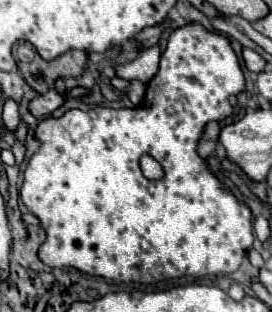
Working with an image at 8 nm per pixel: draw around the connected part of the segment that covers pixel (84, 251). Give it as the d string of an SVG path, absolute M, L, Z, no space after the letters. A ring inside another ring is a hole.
M184 26L178 28L170 34L168 40L168 48L162 52L162 60L160 60L160 70L158 74L150 80L148 88L146 88L146 98L142 102L142 108L138 110L128 110L128 108L120 108L120 110L112 110L112 108L96 108L90 112L82 112L82 110L70 110L66 112L62 118L56 120L44 120L38 124L36 128L36 136L42 142L40 150L30 158L26 172L24 172L24 182L20 188L20 198L26 204L26 208L36 214L42 222L42 228L46 230L46 242L40 246L40 260L50 266L50 268L76 268L84 274L90 276L102 276L107 281L129 284L142 282L142 284L157 283L164 278L180 278L180 276L194 276L202 279L203 276L209 277L212 274L232 274L234 270L240 268L246 252L252 246L254 240L254 230L252 230L252 214L250 210L240 204L232 194L228 194L220 180L206 168L204 160L196 154L196 144L202 136L204 124L210 120L222 120L226 116L230 116L232 106L230 106L230 96L232 94L240 94L244 90L244 74L240 70L240 62L228 42L226 36L222 34L214 34L214 32L206 32L202 26ZM142 154L150 154L154 156L162 168L164 168L164 178L158 182L146 180L140 172L138 160Z

